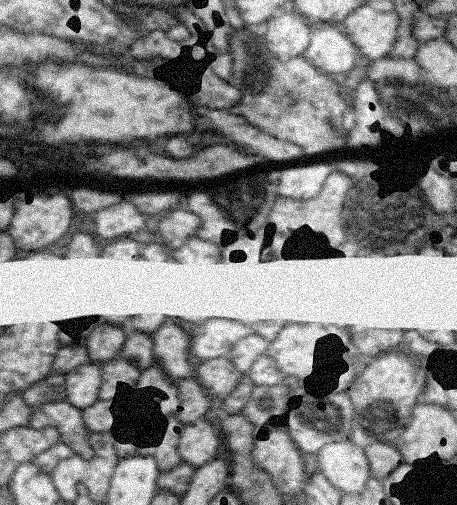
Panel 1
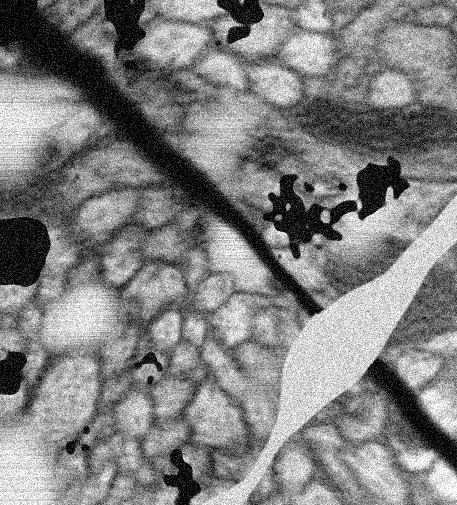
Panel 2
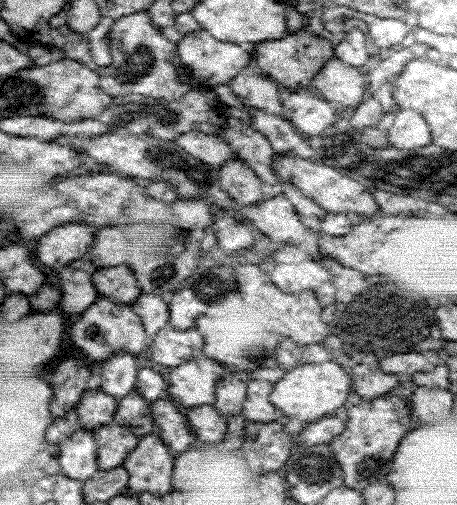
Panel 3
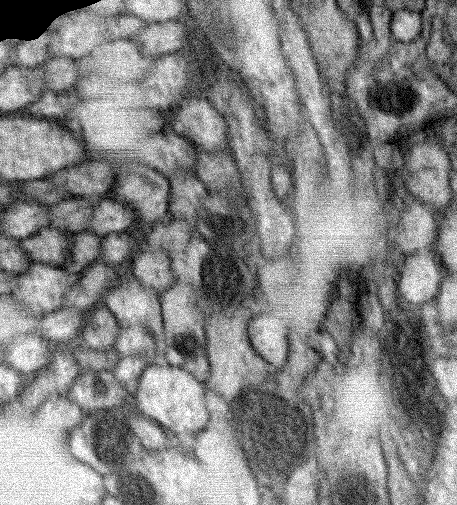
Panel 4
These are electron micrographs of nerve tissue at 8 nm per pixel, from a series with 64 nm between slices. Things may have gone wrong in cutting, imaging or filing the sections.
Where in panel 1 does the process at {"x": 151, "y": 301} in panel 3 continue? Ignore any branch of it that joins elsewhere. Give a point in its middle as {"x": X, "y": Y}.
{"x": 177, "y": 227}

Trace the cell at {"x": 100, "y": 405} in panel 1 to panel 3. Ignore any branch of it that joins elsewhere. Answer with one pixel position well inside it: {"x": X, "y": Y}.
{"x": 103, "y": 486}

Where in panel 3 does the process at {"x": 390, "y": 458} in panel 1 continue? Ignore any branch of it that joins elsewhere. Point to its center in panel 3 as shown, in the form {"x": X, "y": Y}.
{"x": 380, "y": 496}

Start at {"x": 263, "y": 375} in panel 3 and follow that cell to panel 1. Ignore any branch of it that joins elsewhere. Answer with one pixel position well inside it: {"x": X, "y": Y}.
{"x": 215, "y": 339}

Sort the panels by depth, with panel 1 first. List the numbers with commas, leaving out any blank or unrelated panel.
1, 4, 2, 3

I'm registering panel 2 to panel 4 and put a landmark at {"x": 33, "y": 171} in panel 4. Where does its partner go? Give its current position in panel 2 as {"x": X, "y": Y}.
{"x": 92, "y": 387}

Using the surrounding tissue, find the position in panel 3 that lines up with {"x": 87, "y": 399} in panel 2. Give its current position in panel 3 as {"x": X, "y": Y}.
{"x": 38, "y": 424}

